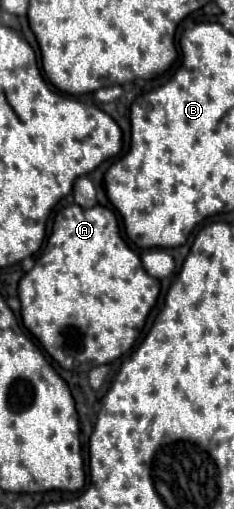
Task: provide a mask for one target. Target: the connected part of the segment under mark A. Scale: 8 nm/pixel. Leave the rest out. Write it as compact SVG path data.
M69 205L57 211L45 251L37 259L35 267L19 281L21 317L25 329L63 369L77 373L91 371L93 367L107 365L125 355L141 335L157 295L159 279L151 277L143 269L139 255L133 253L121 239L115 213L101 205L91 209Z

